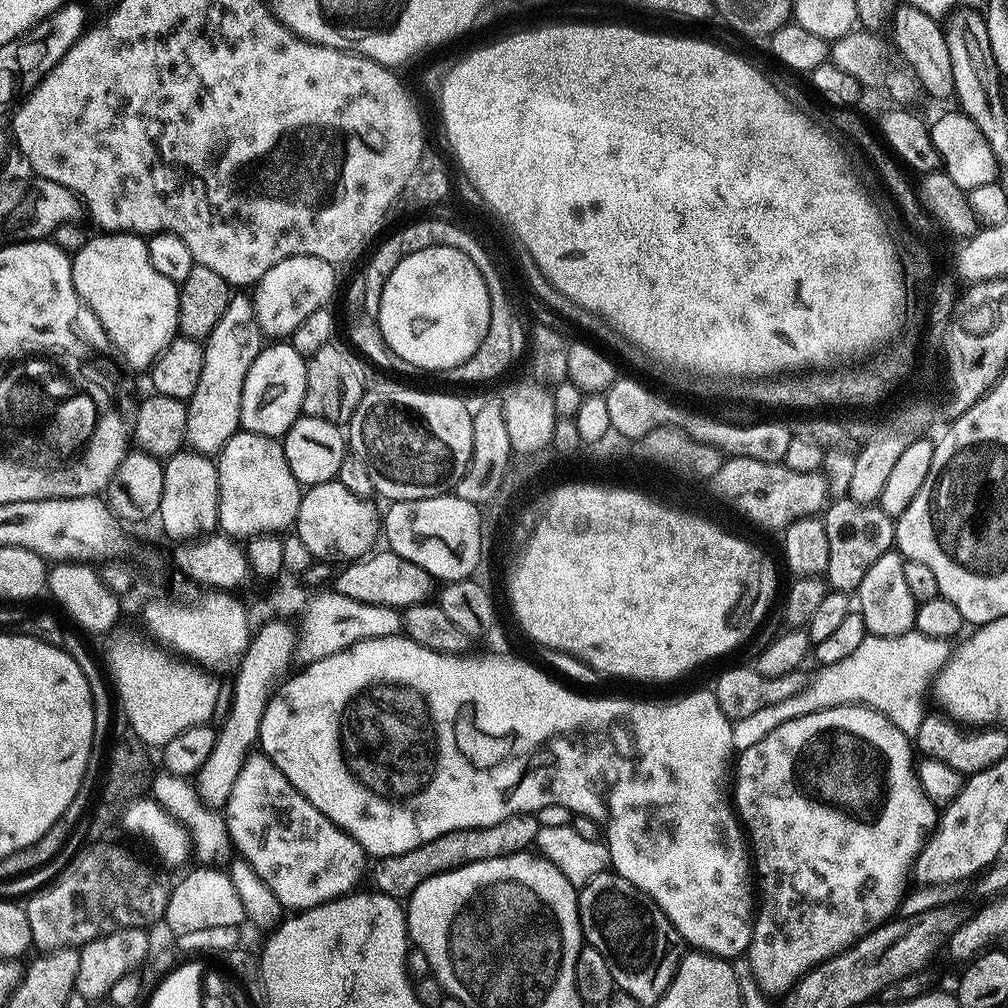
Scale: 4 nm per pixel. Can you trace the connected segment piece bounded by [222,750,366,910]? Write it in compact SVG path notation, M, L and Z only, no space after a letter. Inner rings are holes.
M259 750L249 752L248 757L242 762L242 770L238 770L238 778L234 778L234 790L230 790L228 805L222 809L222 815L228 825L229 838L232 840L233 849L238 853L239 859L245 860L258 874L258 878L262 878L262 882L266 882L266 886L270 886L270 890L274 890L274 898L278 898L278 902L284 905L285 909L303 910L313 908L319 904L337 900L340 896L347 896L359 885L356 883L364 876L366 853L362 850L362 846L358 846L358 842L354 842L354 838L350 838L339 826L334 822L330 822L330 818L326 818L320 813L319 810L289 782L286 778L286 774L282 774L282 770L278 770L278 766L274 766L274 762L270 762L270 758Z

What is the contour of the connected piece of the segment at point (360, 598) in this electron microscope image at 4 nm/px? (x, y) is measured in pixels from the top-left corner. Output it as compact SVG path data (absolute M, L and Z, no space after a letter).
M376 550L367 558L361 558L335 573L334 591L343 596L354 598L354 602L366 602L370 606L386 606L403 610L412 604L423 604L434 596L434 581L422 566L414 566L414 562L406 562L398 554L390 550Z

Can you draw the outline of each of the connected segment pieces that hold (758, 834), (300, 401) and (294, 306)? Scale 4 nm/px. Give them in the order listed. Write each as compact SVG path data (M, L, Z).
M837 704L835 708L818 710L814 714L782 722L782 726L770 730L770 734L766 734L762 742L739 753L734 764L734 807L750 841L755 879L756 876L760 879L758 907L754 912L752 940L748 944L746 959L757 986L761 992L772 998L788 994L810 969L846 951L867 932L880 928L901 911L901 904L910 888L908 875L913 875L917 861L938 825L938 808L930 802L926 790L922 788L913 741L906 734L902 734L902 730L894 726L894 722L862 704Z
M272 342L261 347L258 358L250 366L242 386L240 426L245 432L283 438L301 416L306 398L306 358L294 350L291 342Z
M295 256L270 266L266 274L254 286L256 293L251 293L253 315L261 333L268 338L288 338L292 331L314 310L325 307L328 299L336 292L337 269L330 262L313 256Z

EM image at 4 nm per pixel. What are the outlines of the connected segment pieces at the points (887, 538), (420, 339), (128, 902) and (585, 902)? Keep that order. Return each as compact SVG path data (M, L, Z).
M847 498L833 501L827 510L823 522L830 553L824 576L833 591L852 594L859 591L862 579L874 562L893 549L895 521L877 505L858 504Z
M450 246L418 250L402 258L386 278L380 303L382 335L388 336L400 356L428 364L428 368L444 368L444 364L464 360L468 352L478 350L490 326L486 282L466 253Z
M89 843L85 848L78 853L70 862L70 866L66 866L66 870L62 870L62 874L57 876L52 881L50 886L45 886L29 895L24 909L26 910L26 918L30 918L30 934L32 935L32 948L37 953L43 954L45 952L58 952L64 948L73 948L79 950L85 944L94 942L100 936L106 936L111 932L117 932L120 928L143 928L145 930L151 929L151 924L160 924L164 919L164 911L168 905L168 895L170 893L169 881L164 881L164 876L152 864L147 864L140 856L135 856L130 849L124 844L95 844Z
M611 870L598 874L589 884L583 885L583 887L579 889L578 899L580 902L580 931L583 939L586 941L587 947L598 950L602 954L602 958L606 958L606 966L610 966L613 985L615 985L619 991L630 994L630 998L634 998L637 1006L644 1006L644 1004L654 1006L664 997L666 990L672 985L672 979L676 977L676 971L680 965L680 959L686 954L686 945L684 941L681 940L678 930L670 922L670 918L666 918L663 910L660 909L645 892L638 890L638 886L626 882L626 878L616 875L616 873Z

